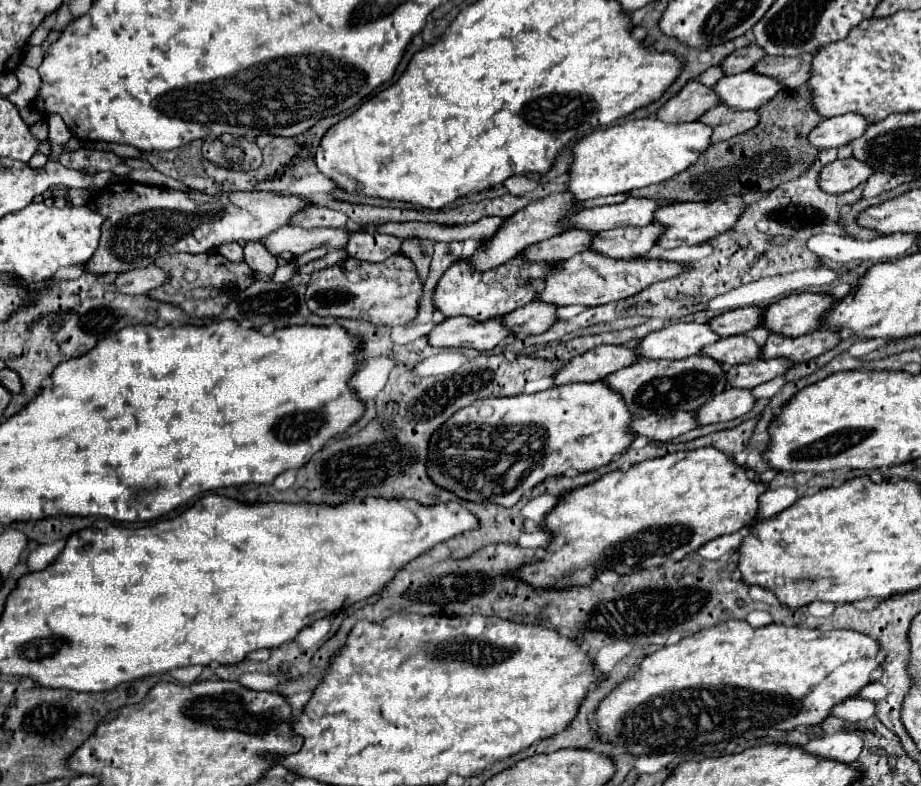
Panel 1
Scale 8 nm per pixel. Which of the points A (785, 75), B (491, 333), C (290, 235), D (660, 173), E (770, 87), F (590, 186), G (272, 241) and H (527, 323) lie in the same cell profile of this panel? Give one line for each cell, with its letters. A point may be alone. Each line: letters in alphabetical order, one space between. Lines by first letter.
A
B
C G
D F
E
H

